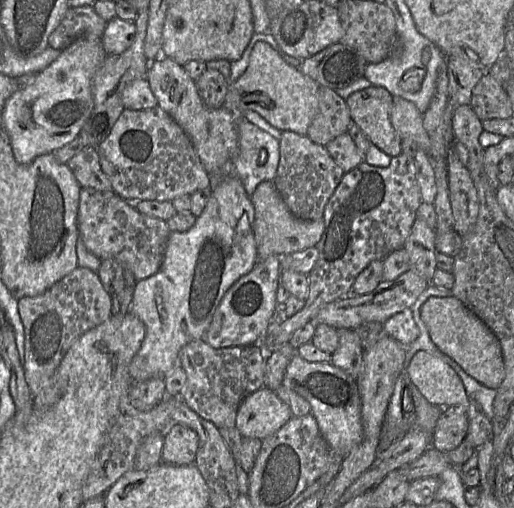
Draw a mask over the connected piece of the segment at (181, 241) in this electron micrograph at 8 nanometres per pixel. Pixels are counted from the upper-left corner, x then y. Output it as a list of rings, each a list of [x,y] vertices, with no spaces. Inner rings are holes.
[[[223,179],[211,190],[207,205],[196,218],[195,224],[186,232],[170,233],[164,259],[157,273],[137,281],[129,312],[143,321],[146,335],[129,365],[129,373],[134,381],[165,378],[179,364],[180,350],[192,341],[204,339],[227,290],[256,265],[258,255],[253,232],[255,209],[250,197],[240,179]]]

